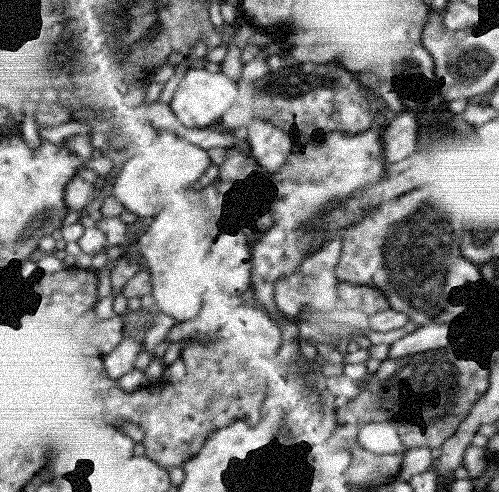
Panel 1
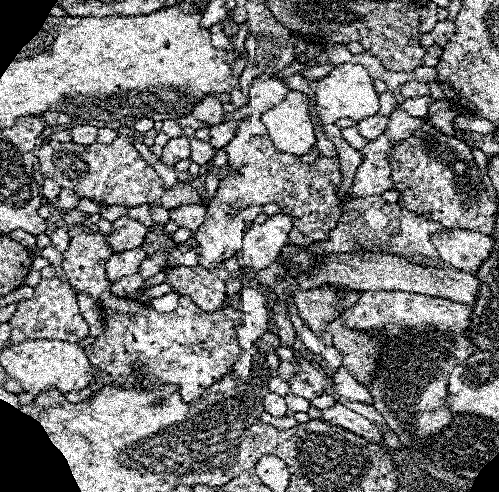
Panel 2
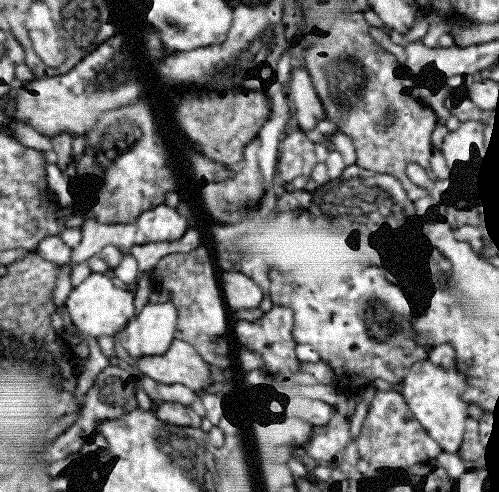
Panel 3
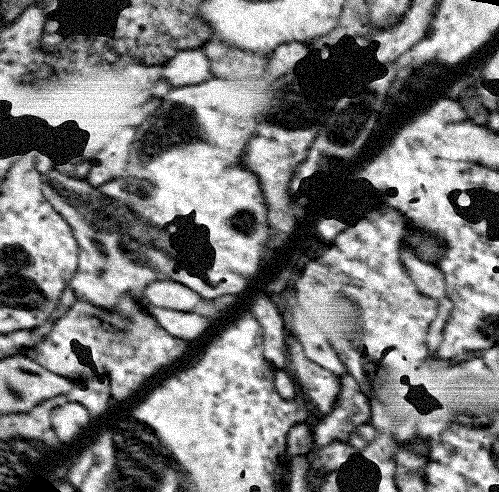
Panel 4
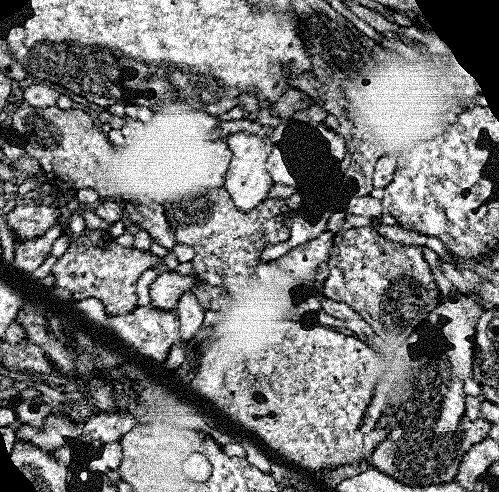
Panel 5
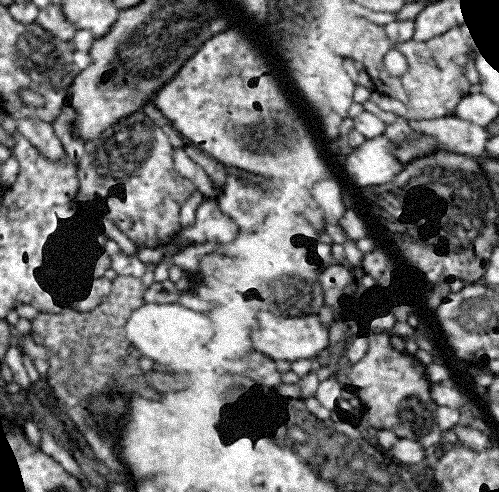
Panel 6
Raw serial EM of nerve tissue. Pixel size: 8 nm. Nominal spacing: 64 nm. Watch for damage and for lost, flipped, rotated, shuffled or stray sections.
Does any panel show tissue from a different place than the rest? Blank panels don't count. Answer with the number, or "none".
4

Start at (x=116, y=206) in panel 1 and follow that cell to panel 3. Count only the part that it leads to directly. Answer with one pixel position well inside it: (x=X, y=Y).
(x=166, y=392)

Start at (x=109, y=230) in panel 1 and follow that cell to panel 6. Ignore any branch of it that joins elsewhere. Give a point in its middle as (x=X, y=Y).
(x=308, y=385)

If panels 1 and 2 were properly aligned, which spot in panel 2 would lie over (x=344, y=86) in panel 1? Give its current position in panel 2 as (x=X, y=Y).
(x=467, y=177)

